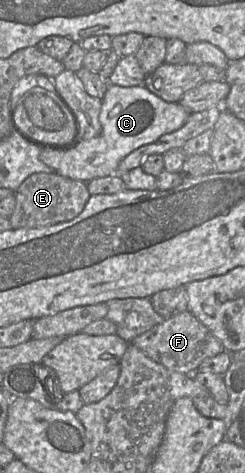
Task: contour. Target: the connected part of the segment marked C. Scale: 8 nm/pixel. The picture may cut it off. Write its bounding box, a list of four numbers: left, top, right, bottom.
[40,84,189,182]

